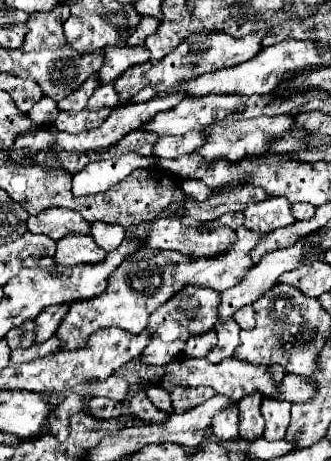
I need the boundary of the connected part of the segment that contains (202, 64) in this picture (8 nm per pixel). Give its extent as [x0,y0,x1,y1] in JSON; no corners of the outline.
[147,32,265,92]

